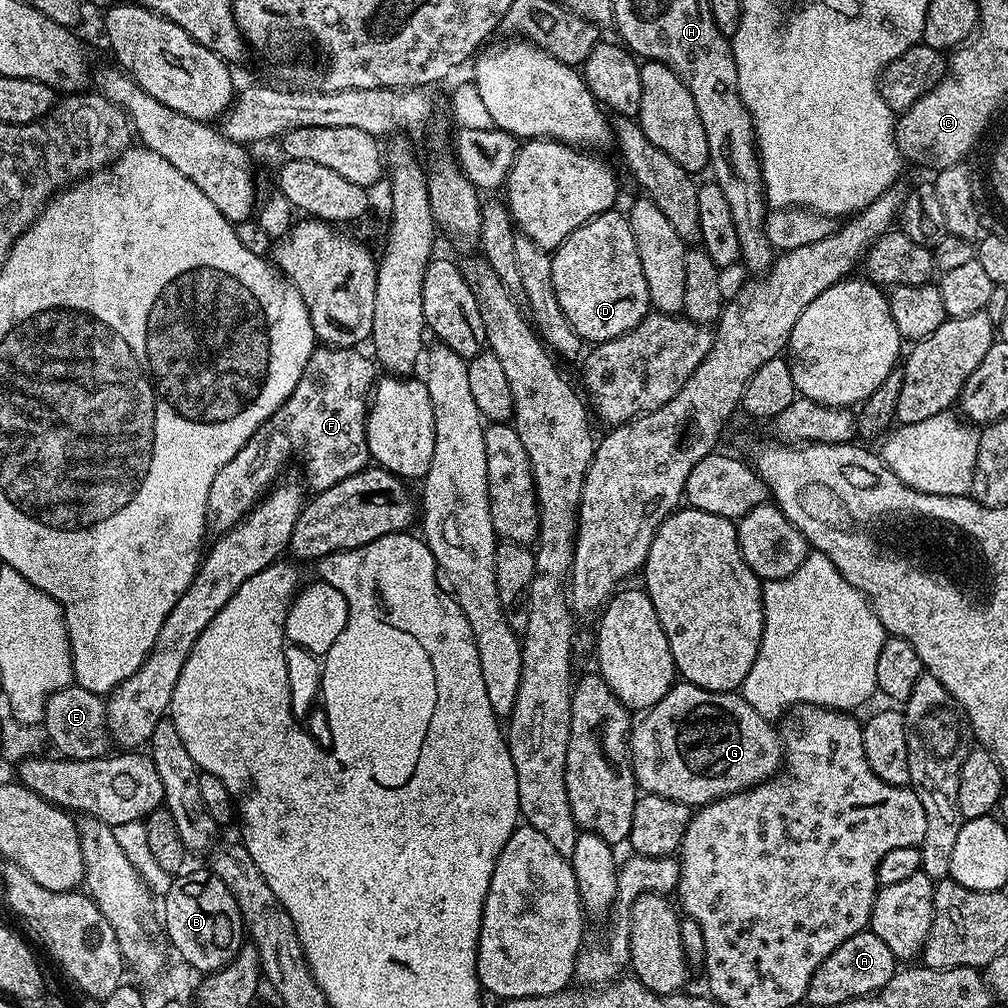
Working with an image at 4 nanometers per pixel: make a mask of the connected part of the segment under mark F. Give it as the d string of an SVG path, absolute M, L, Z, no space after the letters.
M315 348L306 362L306 370L302 370L302 378L298 378L298 386L294 386L294 394L290 394L290 398L282 402L279 410L249 438L246 446L242 446L242 450L238 450L238 454L234 454L234 458L230 458L230 462L226 462L226 466L222 466L222 470L218 470L218 475L214 477L206 506L208 528L211 531L216 531L216 534L229 532L237 522L243 520L251 512L252 507L259 504L269 489L281 479L280 471L287 466L288 459L295 452L300 452L301 458L304 459L304 472L308 475L306 484L313 493L326 490L330 486L338 486L342 478L350 478L369 467L366 418L370 393L378 379L378 368L369 357L368 360L356 348Z

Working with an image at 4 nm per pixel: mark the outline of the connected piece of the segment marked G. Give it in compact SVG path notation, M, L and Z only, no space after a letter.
M677 682L672 689L655 706L647 709L644 716L635 721L632 725L631 733L628 737L628 755L632 757L632 773L636 776L637 785L645 793L662 798L670 798L674 802L682 802L689 806L703 806L711 800L720 800L724 796L732 796L735 792L744 792L752 788L755 784L762 784L765 780L771 780L773 776L781 771L784 758L784 745L780 743L780 733L769 721L765 720L754 706L750 706L744 701L743 695L739 691L734 692L711 692L702 690L698 686L687 682Z

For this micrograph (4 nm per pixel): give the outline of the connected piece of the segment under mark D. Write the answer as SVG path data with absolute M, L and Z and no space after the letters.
M613 210L598 214L590 222L578 226L562 246L551 253L554 274L554 294L558 294L558 306L566 314L566 322L586 342L593 345L618 338L624 332L634 330L650 312L650 294L646 290L646 274L642 274L642 258L638 258L638 246L634 246L634 234L623 211Z

